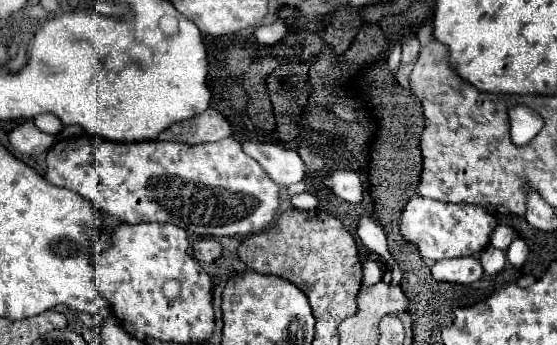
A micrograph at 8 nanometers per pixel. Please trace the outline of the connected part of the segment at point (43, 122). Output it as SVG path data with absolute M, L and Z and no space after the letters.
M39 115L37 121L33 121L33 123L35 123L35 127L37 127L39 131L53 133L53 135L57 135L57 133L63 129L63 123L61 123L55 115Z

